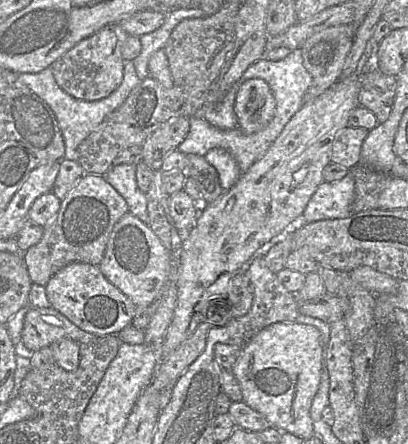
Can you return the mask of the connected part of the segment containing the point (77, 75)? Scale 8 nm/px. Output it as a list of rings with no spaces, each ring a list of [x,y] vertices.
[[[114,23],[81,40],[50,66],[58,85],[80,100],[96,101],[109,96],[123,79],[122,48],[128,36],[118,23]]]

